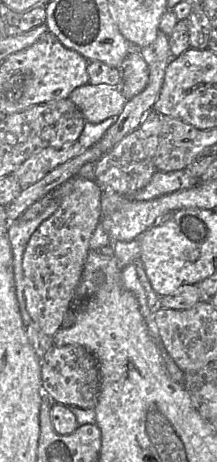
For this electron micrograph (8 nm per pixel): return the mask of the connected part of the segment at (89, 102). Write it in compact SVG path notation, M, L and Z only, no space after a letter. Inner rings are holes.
M90 83L74 89L69 99L80 109L85 120L94 124L118 117L127 101L119 87Z

